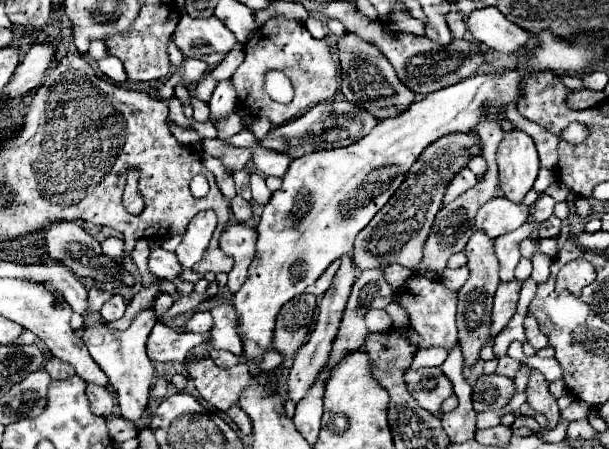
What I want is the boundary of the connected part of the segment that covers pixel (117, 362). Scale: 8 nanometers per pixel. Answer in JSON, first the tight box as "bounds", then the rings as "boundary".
{"bounds":[83,308,157,428],"boundary":[[[153,308],[141,312],[133,324],[127,328],[127,330],[113,330],[105,324],[99,324],[99,322],[89,322],[89,326],[85,328],[85,334],[83,334],[83,342],[91,354],[91,358],[99,364],[99,368],[107,374],[109,378],[109,384],[111,388],[115,390],[117,394],[117,400],[119,400],[119,408],[121,408],[121,414],[125,420],[133,422],[133,426],[139,428],[139,418],[143,416],[145,408],[149,406],[149,388],[153,384],[153,362],[149,360],[147,352],[145,352],[145,344],[147,344],[147,338],[149,338],[149,332],[151,328],[155,326],[157,318],[155,318],[155,312]]]}

